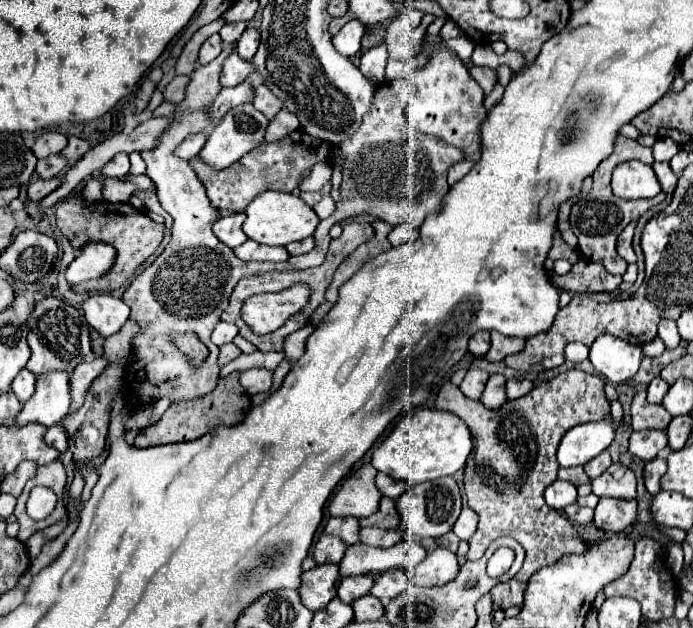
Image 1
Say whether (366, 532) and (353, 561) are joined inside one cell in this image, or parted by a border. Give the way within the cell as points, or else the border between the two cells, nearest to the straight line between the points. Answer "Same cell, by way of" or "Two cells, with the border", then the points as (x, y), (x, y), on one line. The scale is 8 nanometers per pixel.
Two cells, with the border (360, 542), (364, 543), (365, 545), (372, 545), (373, 547), (389, 548), (393, 545), (396, 545), (397, 543), (400, 543), (406, 536)

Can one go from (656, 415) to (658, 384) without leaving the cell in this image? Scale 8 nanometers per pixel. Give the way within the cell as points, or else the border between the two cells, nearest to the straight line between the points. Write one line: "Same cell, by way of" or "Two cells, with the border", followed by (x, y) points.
Two cells, with the border (644, 388), (646, 390), (646, 398), (649, 403), (662, 404)

